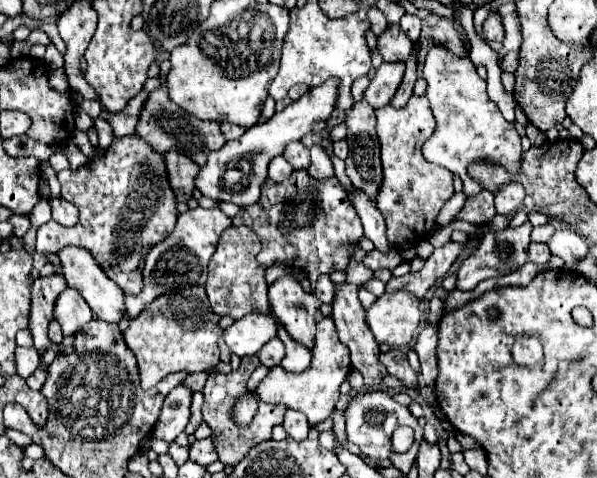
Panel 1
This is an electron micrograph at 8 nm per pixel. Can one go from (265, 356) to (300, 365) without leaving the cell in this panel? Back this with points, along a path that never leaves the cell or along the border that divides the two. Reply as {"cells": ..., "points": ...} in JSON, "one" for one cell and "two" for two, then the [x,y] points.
{"cells":"two","points":[[277,337],[280,340],[282,340],[285,346],[285,356],[284,358],[282,358],[280,365]]}

